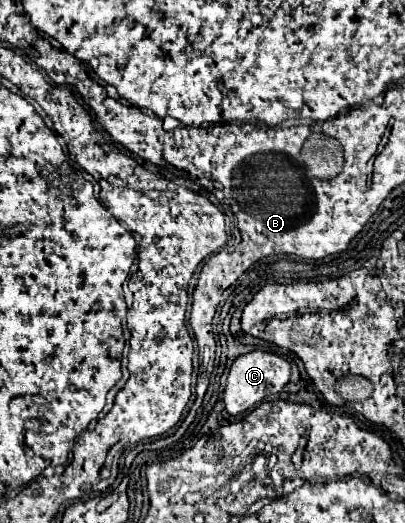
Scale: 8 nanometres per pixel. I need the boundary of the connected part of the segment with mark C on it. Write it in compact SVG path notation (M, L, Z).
M250 351L246 355L236 357L234 363L232 363L232 367L230 367L226 389L224 389L226 411L230 415L246 413L254 405L258 405L266 395L278 393L288 383L288 379L290 379L290 363L286 359L274 355L274 353L268 353L268 351Z

